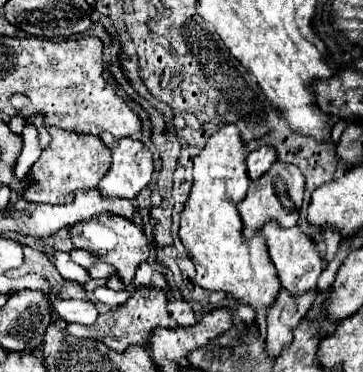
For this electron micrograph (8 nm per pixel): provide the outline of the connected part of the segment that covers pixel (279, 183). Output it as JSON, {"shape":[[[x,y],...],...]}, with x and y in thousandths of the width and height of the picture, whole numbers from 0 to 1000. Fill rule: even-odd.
{"shape":[[[760,433],[722,481],[689,487],[689,508],[678,535],[656,551],[656,573],[672,599],[672,642],[689,642],[705,632],[711,616],[722,616],[738,594],[760,594],[771,610],[810,610],[826,583],[832,556],[832,524],[837,524],[837,470],[815,444],[771,438]]]}

